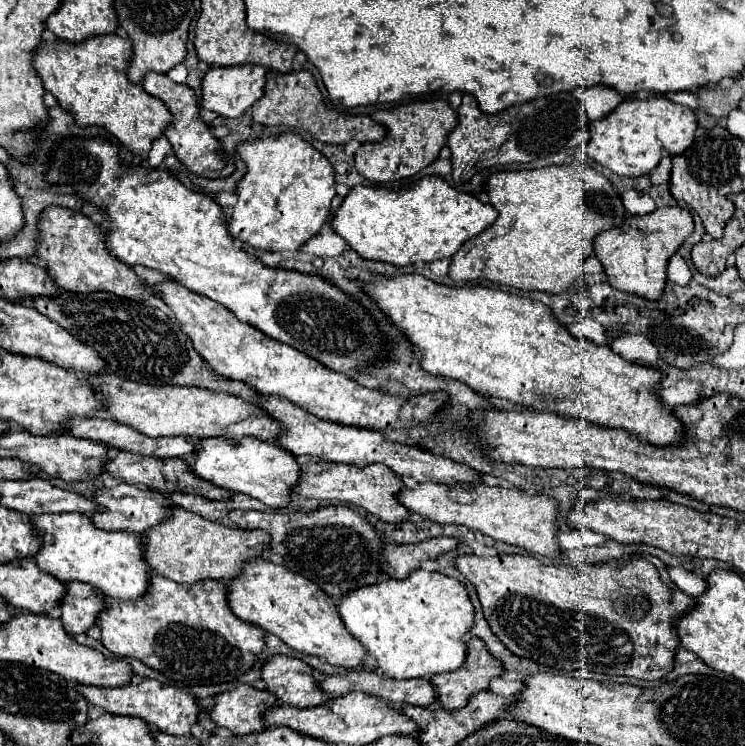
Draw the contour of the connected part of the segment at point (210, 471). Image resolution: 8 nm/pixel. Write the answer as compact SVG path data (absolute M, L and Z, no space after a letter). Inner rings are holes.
M223 437L203 439L199 441L199 451L189 461L189 467L199 477L205 477L233 493L251 495L271 509L281 509L291 503L293 487L299 483L301 475L301 465L291 451L255 437L245 437L241 445Z

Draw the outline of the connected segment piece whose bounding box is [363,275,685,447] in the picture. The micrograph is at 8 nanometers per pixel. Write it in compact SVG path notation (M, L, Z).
M423 275L383 277L379 283L363 283L369 297L385 311L385 315L405 331L411 343L423 351L421 365L433 375L445 375L467 383L485 397L507 399L513 405L551 411L563 417L579 419L589 425L623 429L649 445L681 445L685 439L683 423L659 399L661 371L621 359L609 345L595 345L577 337L559 323L551 309L529 297L505 293L489 287L447 287L425 279Z

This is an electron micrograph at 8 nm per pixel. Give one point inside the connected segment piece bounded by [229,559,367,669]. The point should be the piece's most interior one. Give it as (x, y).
(279, 601)

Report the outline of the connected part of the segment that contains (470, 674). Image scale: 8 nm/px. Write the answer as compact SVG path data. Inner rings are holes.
M471 637L465 667L451 673L439 673L431 679L431 683L435 689L439 689L439 703L445 709L461 709L467 705L469 697L485 691L489 681L503 675L503 671L503 663L487 651L485 641Z

